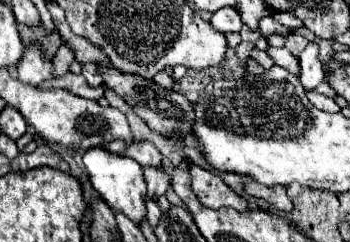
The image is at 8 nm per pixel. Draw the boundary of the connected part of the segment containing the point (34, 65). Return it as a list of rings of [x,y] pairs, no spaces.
[[[30,43],[18,63],[18,79],[24,83],[42,83],[54,79],[54,65],[44,59],[44,51],[38,43]]]

